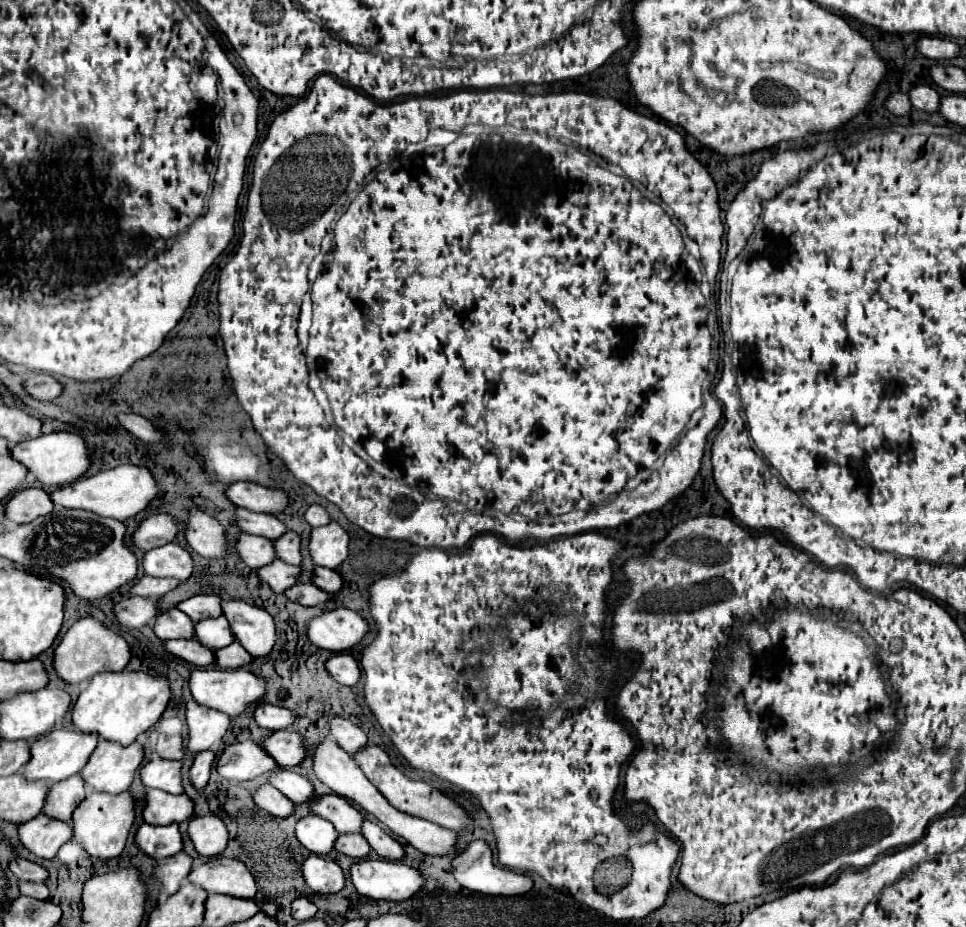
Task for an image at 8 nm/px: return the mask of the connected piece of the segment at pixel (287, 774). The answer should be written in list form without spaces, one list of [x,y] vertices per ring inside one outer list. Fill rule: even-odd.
[[[278,768],[270,774],[270,784],[274,784],[286,798],[290,798],[294,804],[308,804],[316,790],[312,782],[288,768]]]

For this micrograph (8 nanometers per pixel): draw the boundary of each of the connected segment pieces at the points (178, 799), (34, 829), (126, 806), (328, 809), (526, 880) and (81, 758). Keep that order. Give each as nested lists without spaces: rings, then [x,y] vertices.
[[[150,790],[146,796],[144,820],[148,824],[166,826],[170,822],[182,822],[194,816],[194,802],[186,796],[174,796],[162,790]]]
[[[44,812],[20,826],[22,844],[40,858],[54,858],[60,846],[70,838],[70,822],[50,820]]]
[[[130,790],[110,796],[108,792],[92,792],[86,796],[72,816],[74,836],[82,842],[84,850],[96,858],[114,858],[124,850],[126,838],[136,818],[136,800]]]
[[[338,794],[322,796],[318,802],[312,802],[312,812],[332,822],[340,834],[358,834],[364,820],[364,812]]]
[[[474,840],[468,844],[468,848],[458,854],[452,862],[454,868],[454,876],[458,880],[460,886],[472,890],[472,892],[480,892],[480,894],[494,894],[494,896],[518,896],[518,894],[526,894],[528,890],[532,890],[534,882],[530,876],[526,874],[516,874],[512,870],[506,870],[502,866],[498,866],[494,862],[492,850],[484,840]]]
[[[52,730],[40,740],[30,744],[32,758],[24,768],[24,776],[28,780],[48,780],[52,784],[66,780],[78,774],[86,766],[86,760],[90,760],[96,744],[98,744],[98,738],[94,734],[82,734],[78,730]]]

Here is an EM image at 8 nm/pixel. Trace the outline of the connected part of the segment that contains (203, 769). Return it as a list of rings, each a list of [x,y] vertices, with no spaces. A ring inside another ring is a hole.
[[[206,750],[206,752],[198,752],[196,754],[194,764],[190,768],[190,778],[192,778],[192,784],[196,788],[204,788],[208,784],[214,760],[216,760],[216,752],[214,750]]]

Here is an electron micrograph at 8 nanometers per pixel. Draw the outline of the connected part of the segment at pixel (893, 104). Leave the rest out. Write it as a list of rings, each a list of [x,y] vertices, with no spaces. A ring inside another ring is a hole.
[[[904,92],[892,94],[892,96],[886,100],[886,108],[888,108],[892,114],[896,114],[896,116],[906,116],[906,114],[912,112],[910,98],[908,98],[908,94],[904,94]]]

